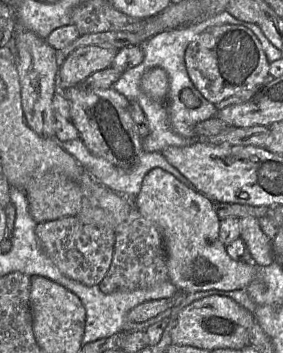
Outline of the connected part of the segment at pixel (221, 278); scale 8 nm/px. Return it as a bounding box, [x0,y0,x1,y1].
[134,168,256,293]

